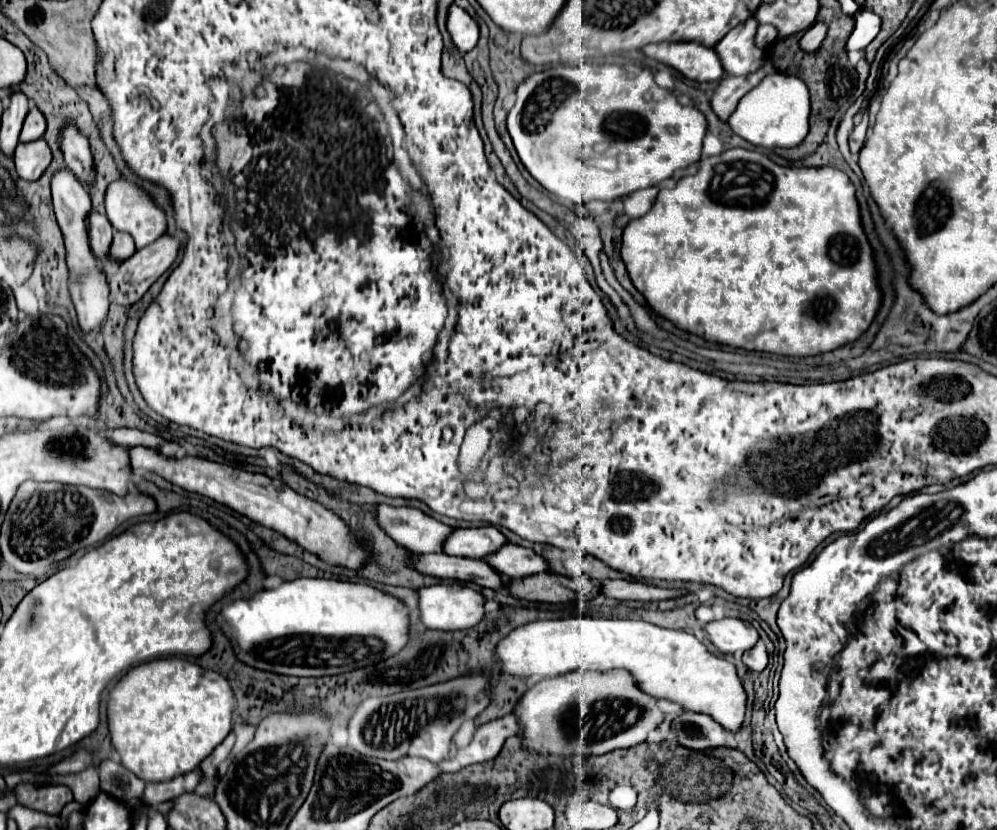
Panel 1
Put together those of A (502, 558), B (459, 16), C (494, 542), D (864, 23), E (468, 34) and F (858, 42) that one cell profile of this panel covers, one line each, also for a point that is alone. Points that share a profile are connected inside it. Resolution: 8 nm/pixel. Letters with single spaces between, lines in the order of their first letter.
A
B E
C
D F

